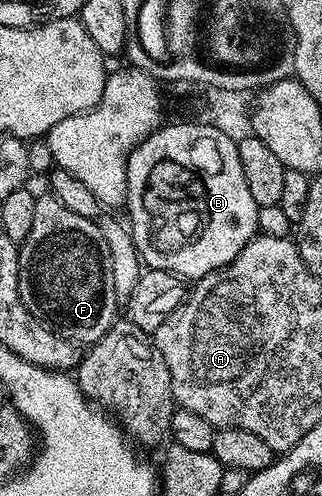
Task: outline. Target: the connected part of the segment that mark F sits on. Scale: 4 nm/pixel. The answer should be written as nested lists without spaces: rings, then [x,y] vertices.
[[[54,193],[46,194],[40,194],[36,198],[35,208],[33,209],[33,225],[29,229],[29,237],[25,237],[25,241],[18,244],[21,301],[25,301],[25,309],[29,309],[29,313],[33,313],[33,317],[37,317],[37,321],[44,323],[50,331],[55,331],[61,337],[70,339],[76,345],[90,345],[96,343],[117,321],[117,314],[115,315],[117,300],[113,289],[113,261],[109,261],[109,245],[105,245],[105,237],[101,237],[101,229],[95,224],[94,219],[77,217],[77,213],[73,213],[73,209],[65,209],[63,202]]]

